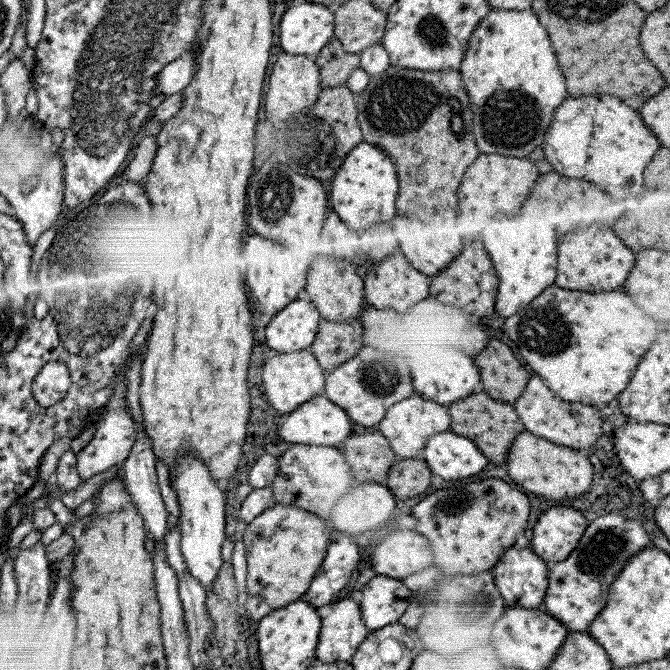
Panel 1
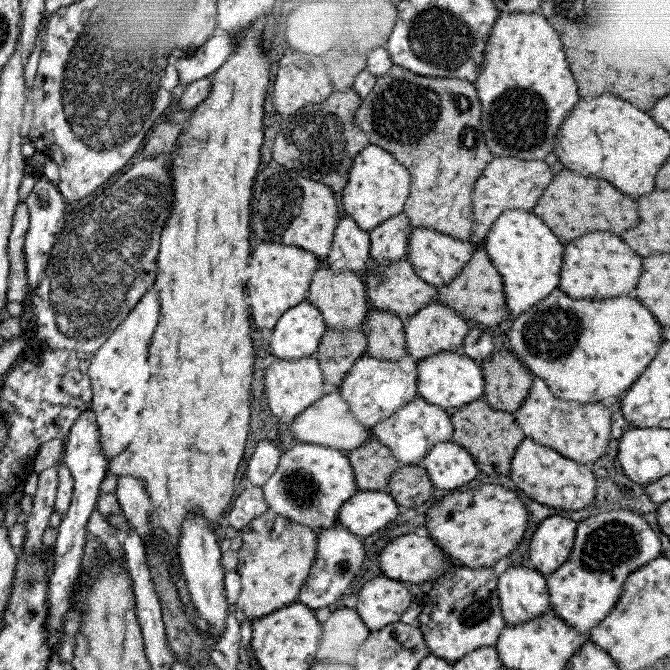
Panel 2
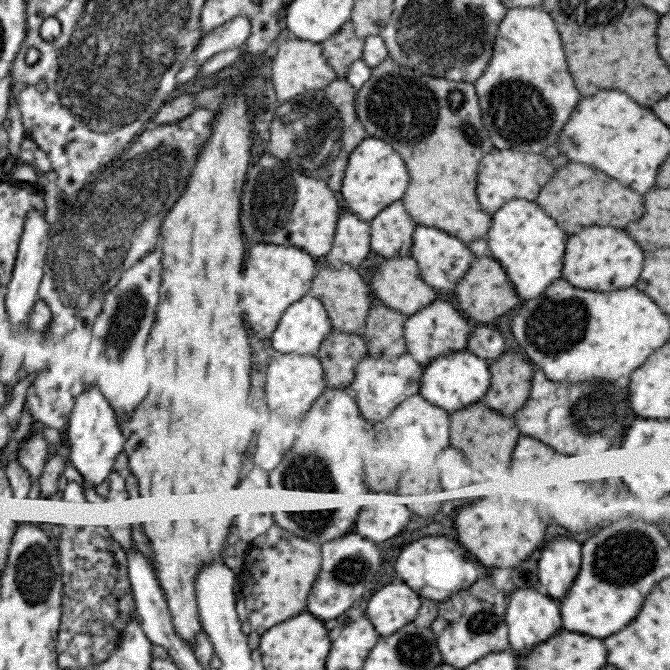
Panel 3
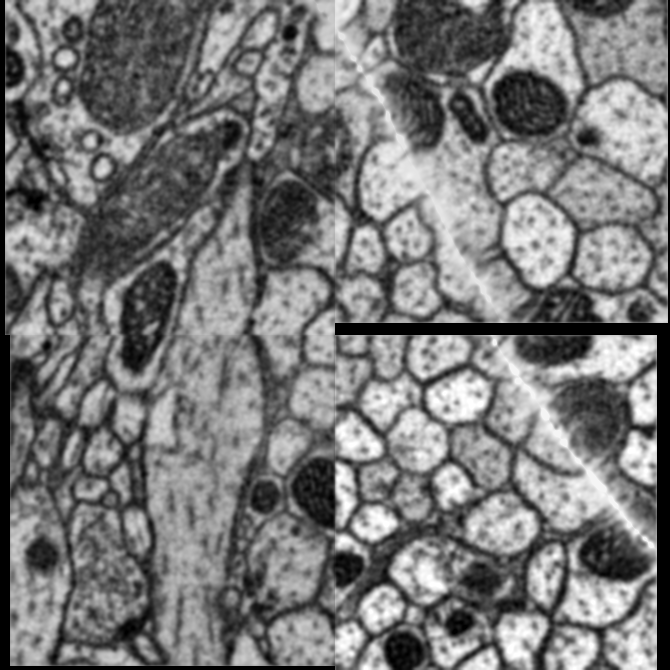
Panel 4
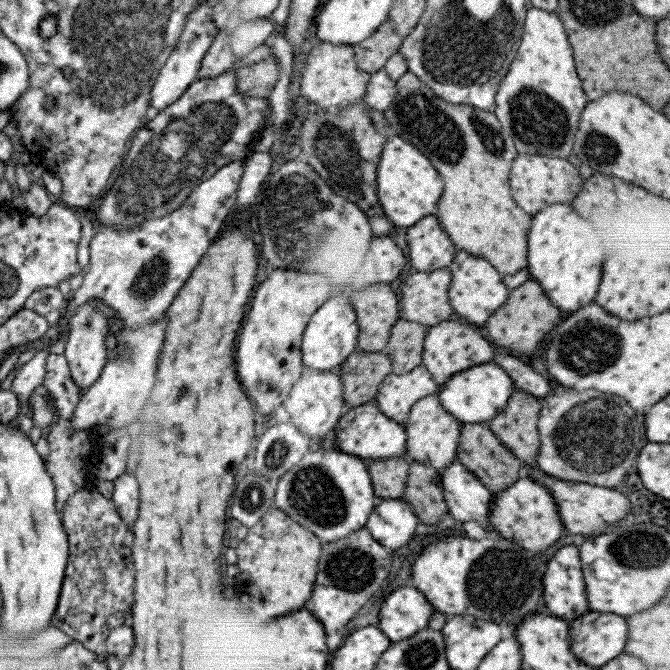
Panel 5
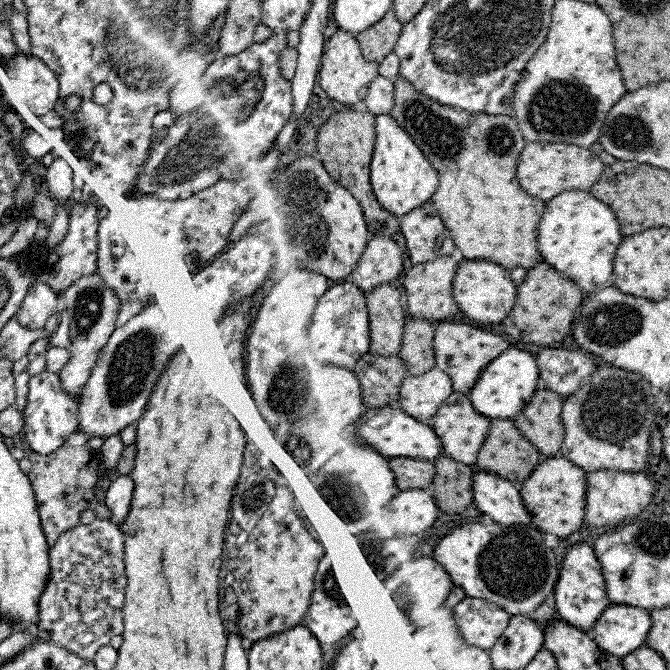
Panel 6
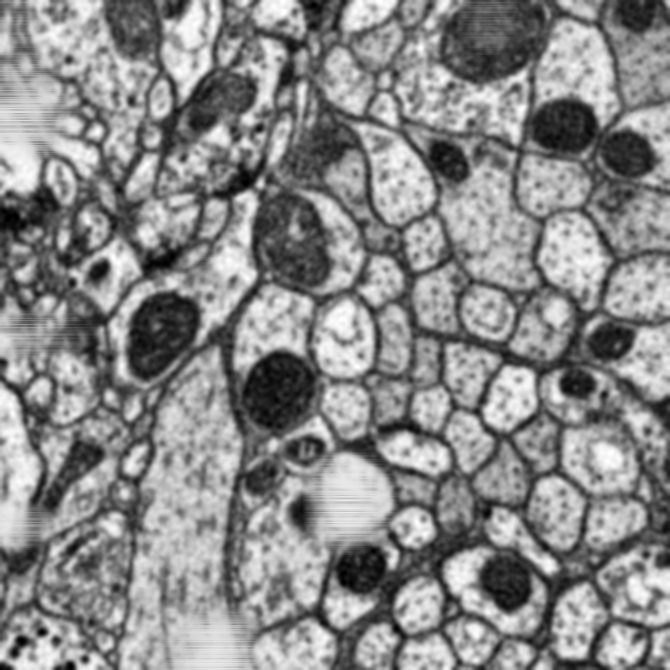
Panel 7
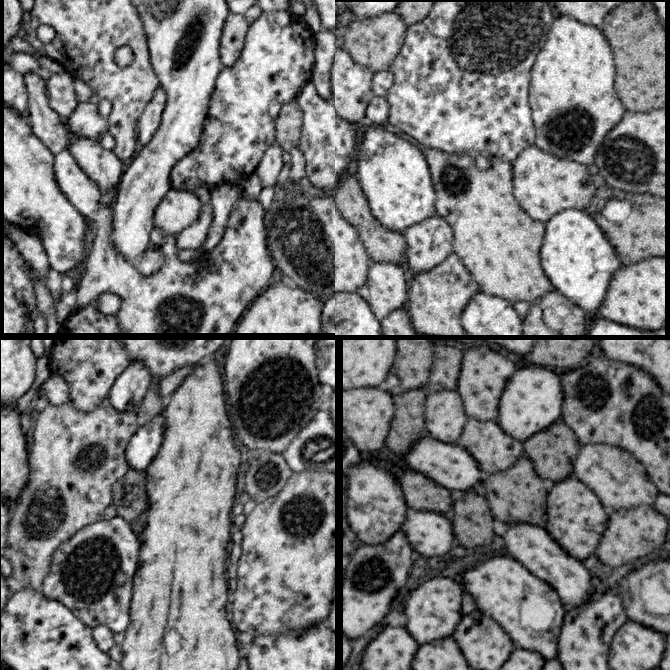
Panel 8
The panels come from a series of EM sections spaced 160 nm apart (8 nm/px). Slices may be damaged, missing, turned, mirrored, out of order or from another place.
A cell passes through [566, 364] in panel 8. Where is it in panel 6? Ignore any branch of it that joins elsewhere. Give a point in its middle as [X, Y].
[543, 314]

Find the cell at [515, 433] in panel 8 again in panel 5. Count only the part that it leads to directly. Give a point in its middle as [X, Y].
[473, 396]

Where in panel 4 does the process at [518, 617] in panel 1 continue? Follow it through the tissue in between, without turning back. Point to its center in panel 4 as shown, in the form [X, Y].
[571, 649]

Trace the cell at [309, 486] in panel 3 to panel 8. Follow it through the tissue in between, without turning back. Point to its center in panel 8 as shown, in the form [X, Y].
[375, 509]

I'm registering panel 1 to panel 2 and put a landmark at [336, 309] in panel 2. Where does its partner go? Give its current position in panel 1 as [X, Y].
[341, 308]

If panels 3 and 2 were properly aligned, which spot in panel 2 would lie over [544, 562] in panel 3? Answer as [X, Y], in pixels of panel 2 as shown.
[538, 552]

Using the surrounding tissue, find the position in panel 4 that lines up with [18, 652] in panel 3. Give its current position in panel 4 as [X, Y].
[25, 642]

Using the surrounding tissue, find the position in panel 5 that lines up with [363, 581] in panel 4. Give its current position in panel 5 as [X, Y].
[375, 584]

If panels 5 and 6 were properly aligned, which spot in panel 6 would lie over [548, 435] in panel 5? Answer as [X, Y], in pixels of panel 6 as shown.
[565, 414]

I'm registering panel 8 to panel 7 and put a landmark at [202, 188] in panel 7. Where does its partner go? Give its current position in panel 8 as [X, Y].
[206, 185]

